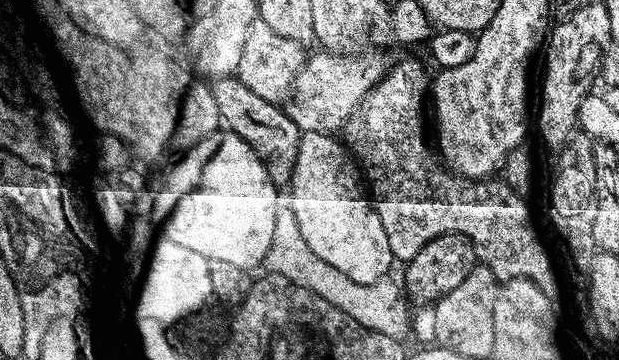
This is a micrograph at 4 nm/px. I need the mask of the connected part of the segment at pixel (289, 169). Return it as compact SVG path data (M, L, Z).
M219 79L211 87L213 101L217 101L219 118L222 126L230 134L241 137L261 157L267 167L269 177L276 185L290 184L299 165L299 141L301 132L290 114L276 103L265 101L265 97L257 97L253 89L249 89L238 79Z

